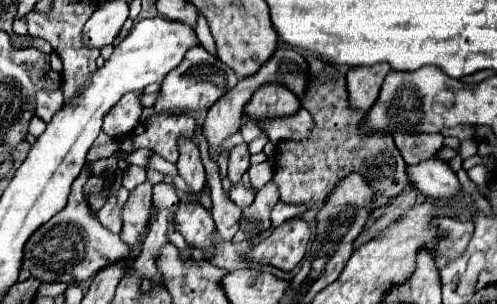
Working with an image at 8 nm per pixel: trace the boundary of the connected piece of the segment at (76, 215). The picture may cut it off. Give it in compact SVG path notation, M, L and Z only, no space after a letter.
M83 171L73 181L65 209L59 211L49 223L43 223L43 227L39 227L39 231L35 231L35 235L25 243L23 269L31 271L35 279L39 279L41 283L67 283L67 285L71 285L71 281L81 283L91 275L95 275L105 265L123 257L131 257L131 251L121 241L121 237L105 229L97 221L97 217L89 213L89 205L83 197L83 185L89 175L91 173Z

